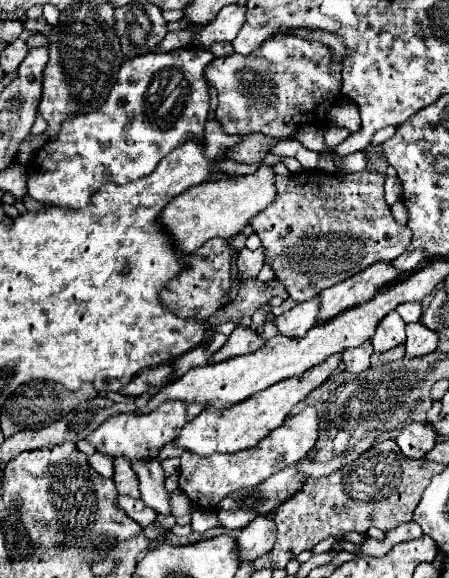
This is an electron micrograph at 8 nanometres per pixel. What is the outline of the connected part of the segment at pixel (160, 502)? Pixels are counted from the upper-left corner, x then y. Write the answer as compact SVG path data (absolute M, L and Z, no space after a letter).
M132 460L132 470L136 472L140 482L142 502L154 508L158 514L170 514L170 494L164 490L164 470L160 466L160 460Z

